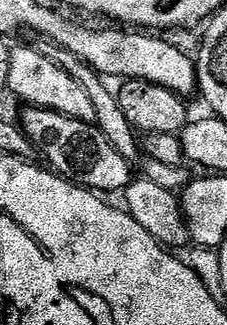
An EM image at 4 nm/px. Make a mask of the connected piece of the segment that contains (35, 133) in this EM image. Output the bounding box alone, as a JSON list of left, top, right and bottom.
[20,106,132,196]

